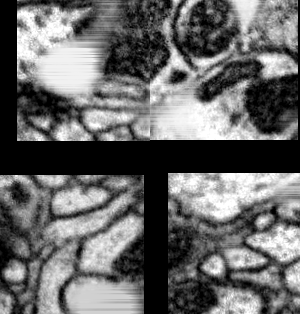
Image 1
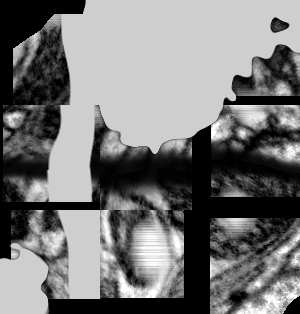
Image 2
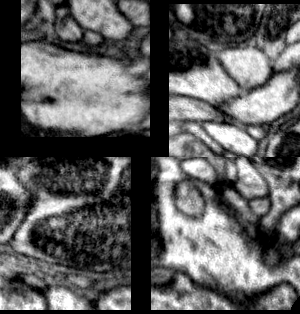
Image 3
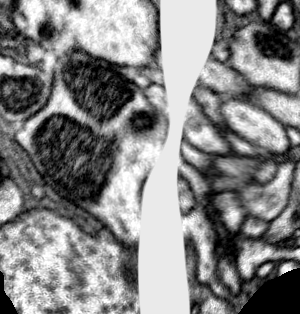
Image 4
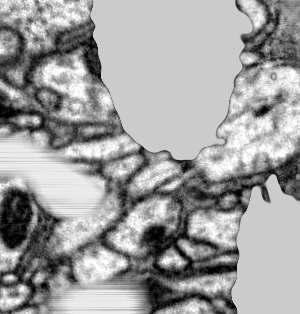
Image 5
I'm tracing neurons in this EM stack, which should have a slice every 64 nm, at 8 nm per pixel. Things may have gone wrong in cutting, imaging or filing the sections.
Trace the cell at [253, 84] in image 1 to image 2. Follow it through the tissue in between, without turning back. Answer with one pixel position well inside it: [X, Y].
[20, 195]

